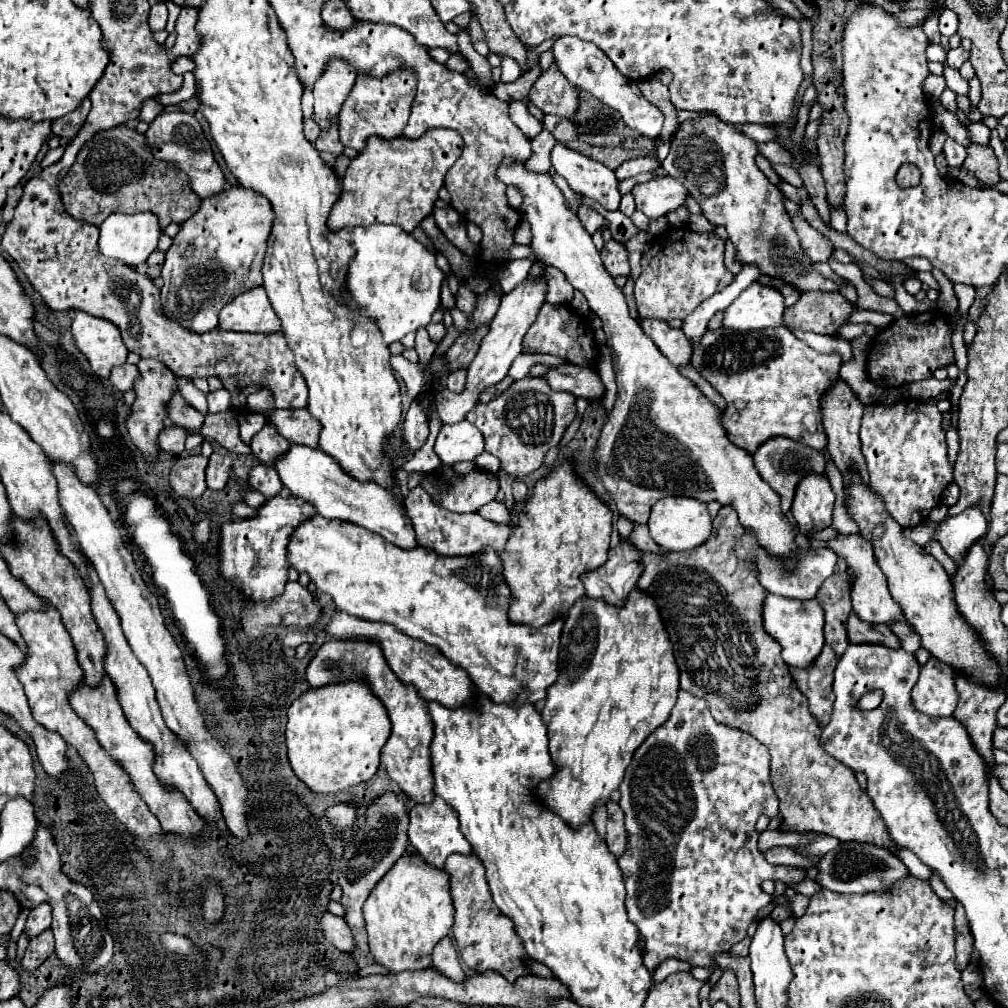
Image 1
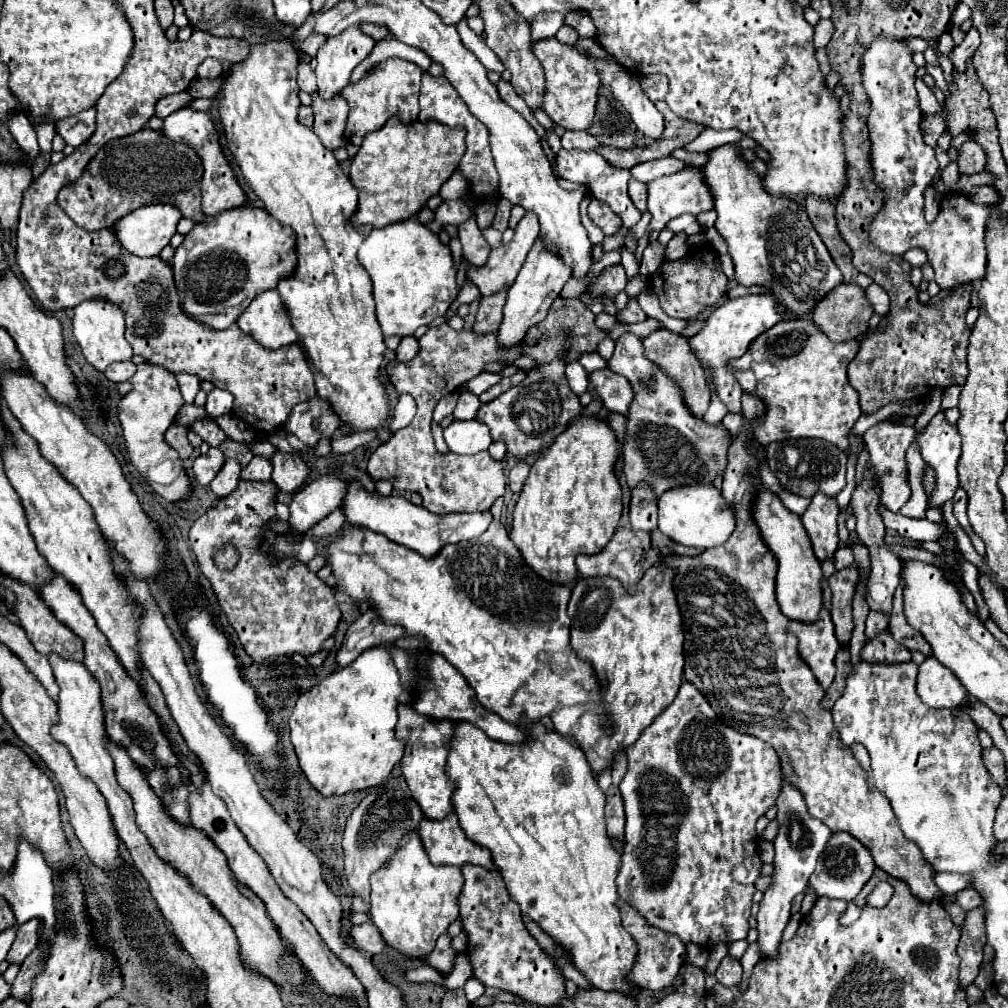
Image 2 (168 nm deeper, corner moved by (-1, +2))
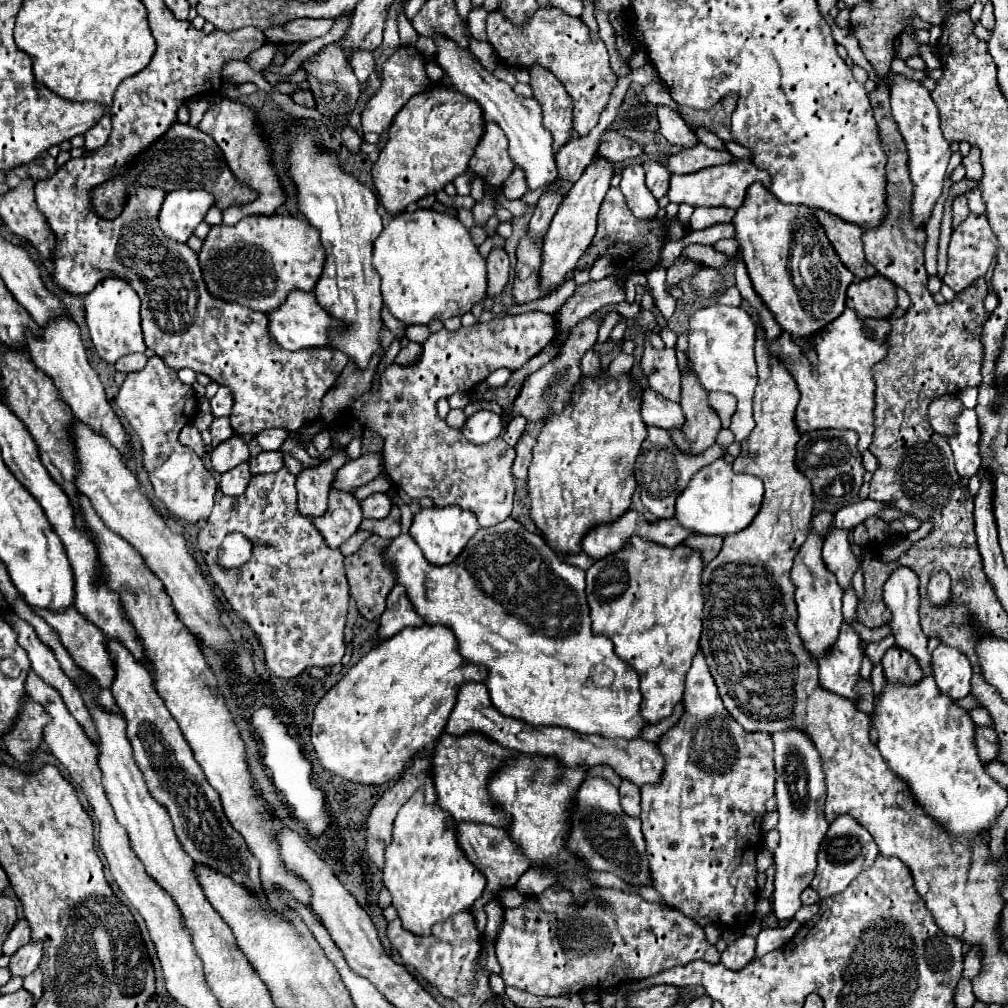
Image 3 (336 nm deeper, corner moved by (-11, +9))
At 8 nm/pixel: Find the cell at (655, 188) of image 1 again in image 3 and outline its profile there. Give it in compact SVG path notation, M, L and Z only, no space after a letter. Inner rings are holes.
M738 161L738 163L726 163L726 165L716 165L716 167L706 167L696 173L688 175L672 175L670 177L670 189L668 189L668 199L672 203L688 203L688 205L698 205L698 207L732 207L738 209L744 201L744 193L750 183L760 181L764 187L768 187L768 173L756 169L752 161Z

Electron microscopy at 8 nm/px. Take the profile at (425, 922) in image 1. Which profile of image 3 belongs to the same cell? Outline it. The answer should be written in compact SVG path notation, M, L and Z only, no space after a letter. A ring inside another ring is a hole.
M414 793L400 809L394 821L392 843L384 853L384 887L392 895L392 907L402 927L414 935L432 935L434 923L468 911L482 895L484 885L486 877L458 849L452 817L436 803L424 805L422 793Z

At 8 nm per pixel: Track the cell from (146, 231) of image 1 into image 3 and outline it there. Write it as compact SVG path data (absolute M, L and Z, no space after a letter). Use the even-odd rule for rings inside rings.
M188 189L166 193L164 203L158 211L158 227L168 239L186 243L194 227L202 223L206 211L212 205L214 205L212 193Z

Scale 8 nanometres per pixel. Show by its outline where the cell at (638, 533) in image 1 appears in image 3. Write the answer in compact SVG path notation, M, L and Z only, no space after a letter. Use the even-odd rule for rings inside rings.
M690 535L682 545L698 551L702 555L702 561L708 563L712 561L712 557L716 557L716 553L722 547L722 537L700 537L700 535Z

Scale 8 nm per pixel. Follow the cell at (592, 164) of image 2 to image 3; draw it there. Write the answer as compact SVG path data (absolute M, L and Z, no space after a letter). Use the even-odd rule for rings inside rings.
M630 165L622 171L620 191L626 197L630 211L638 219L652 219L658 211L658 203L644 185L644 169L642 165Z

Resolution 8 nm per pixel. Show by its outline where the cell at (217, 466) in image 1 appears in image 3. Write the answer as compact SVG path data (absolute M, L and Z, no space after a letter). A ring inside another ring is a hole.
M240 463L236 469L230 469L228 473L222 473L220 479L220 491L224 495L242 495L250 479L246 479L246 463Z

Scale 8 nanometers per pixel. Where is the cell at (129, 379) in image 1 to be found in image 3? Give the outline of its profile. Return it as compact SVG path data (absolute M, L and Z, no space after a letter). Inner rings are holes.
M130 353L130 355L124 355L116 361L116 371L134 373L134 371L140 371L144 365L146 365L146 355L144 353Z

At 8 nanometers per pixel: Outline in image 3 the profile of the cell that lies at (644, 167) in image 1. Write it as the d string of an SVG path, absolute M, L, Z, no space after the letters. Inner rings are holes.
M698 143L696 147L682 149L678 155L672 155L666 161L666 169L670 173L694 173L704 167L722 165L722 163L730 163L730 161L732 161L730 153L716 151L716 149L706 147L704 143Z

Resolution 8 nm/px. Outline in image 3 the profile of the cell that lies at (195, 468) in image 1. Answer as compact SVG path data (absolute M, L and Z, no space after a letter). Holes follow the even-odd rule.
M234 435L228 441L214 447L210 457L212 457L212 469L218 473L226 473L226 471L234 469L236 465L248 461L248 447L242 441L242 437Z

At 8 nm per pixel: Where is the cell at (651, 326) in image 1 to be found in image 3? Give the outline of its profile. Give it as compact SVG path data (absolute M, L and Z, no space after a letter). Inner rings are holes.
M686 359L686 371L682 375L682 397L680 407L684 411L684 435L692 441L692 453L702 453L714 445L716 433L720 429L720 417L708 403L708 393L692 367L692 361Z

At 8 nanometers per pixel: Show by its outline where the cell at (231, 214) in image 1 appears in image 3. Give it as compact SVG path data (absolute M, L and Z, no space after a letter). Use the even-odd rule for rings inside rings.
M250 215L240 219L236 225L212 225L204 245L198 253L200 269L204 275L206 289L212 297L238 303L252 311L272 311L280 301L284 301L286 293L292 289L312 291L316 285L316 277L320 277L320 269L324 263L324 249L320 245L320 235L308 221L298 219L294 215Z

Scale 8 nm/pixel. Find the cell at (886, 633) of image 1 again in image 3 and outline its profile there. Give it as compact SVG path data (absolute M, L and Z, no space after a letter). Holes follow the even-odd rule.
M894 645L890 647L882 657L884 675L892 677L892 681L904 681L904 683L916 683L920 677L924 677L924 671L916 657L912 657L906 649Z

